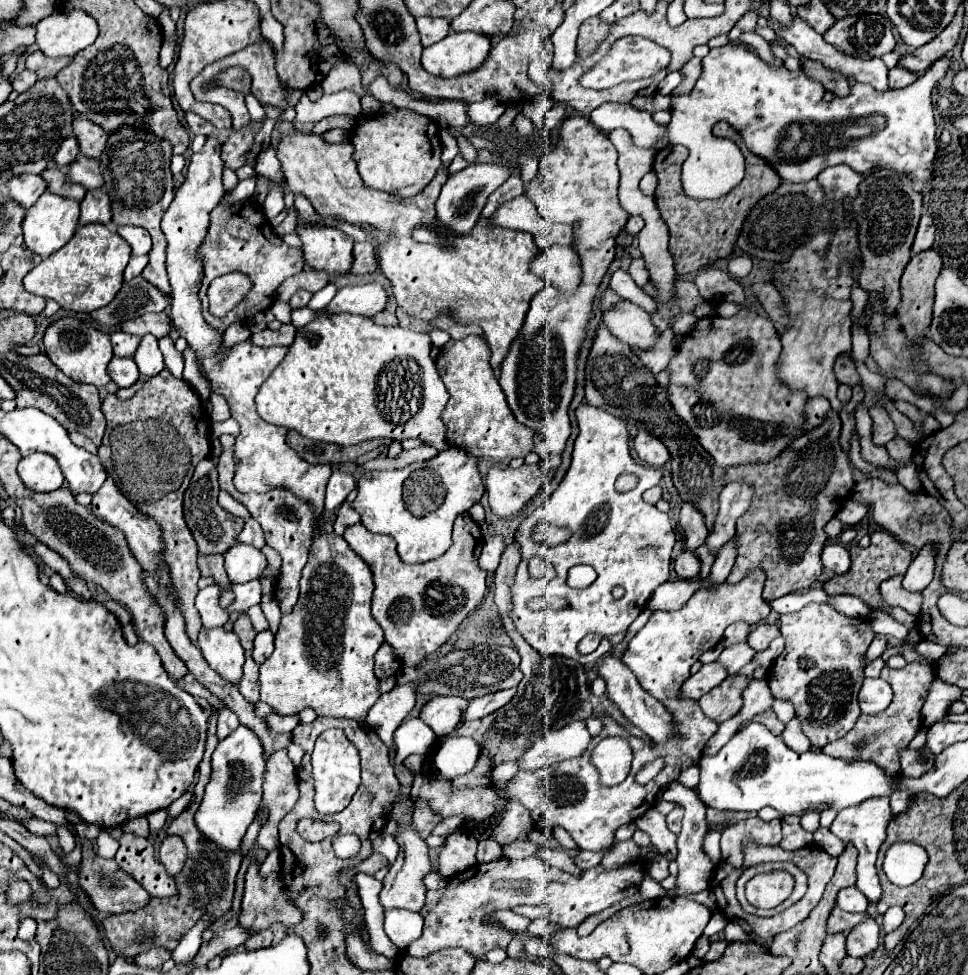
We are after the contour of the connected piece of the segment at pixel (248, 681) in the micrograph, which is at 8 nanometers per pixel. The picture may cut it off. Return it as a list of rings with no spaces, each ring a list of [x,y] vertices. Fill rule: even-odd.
[[[248,658],[246,664],[243,665],[243,676],[239,680],[240,693],[252,704],[256,704],[260,700],[260,680],[258,680],[258,664]]]

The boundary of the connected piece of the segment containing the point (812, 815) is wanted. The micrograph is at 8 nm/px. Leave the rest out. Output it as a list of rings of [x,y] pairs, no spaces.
[[[806,812],[802,816],[802,828],[806,832],[816,832],[818,830],[818,820],[820,820],[820,814],[818,812]]]

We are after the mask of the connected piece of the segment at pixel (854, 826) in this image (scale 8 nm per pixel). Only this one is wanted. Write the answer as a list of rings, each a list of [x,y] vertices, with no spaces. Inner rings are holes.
[[[880,796],[880,798],[868,798],[862,804],[844,808],[838,812],[836,820],[830,826],[830,832],[834,836],[838,836],[844,842],[852,842],[858,850],[858,880],[856,880],[856,888],[870,900],[876,902],[880,898],[880,882],[878,882],[878,874],[876,874],[876,856],[878,856],[878,848],[882,846],[882,842],[886,840],[886,826],[888,820],[892,818],[890,812],[890,798],[888,796]]]

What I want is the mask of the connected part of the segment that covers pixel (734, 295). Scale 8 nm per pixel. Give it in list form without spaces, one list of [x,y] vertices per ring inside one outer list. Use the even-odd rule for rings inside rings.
[[[704,268],[694,276],[694,284],[704,299],[736,302],[742,306],[742,310],[732,318],[700,318],[694,328],[676,344],[676,354],[666,366],[666,370],[670,370],[668,402],[674,408],[676,416],[690,428],[690,432],[698,438],[702,448],[714,458],[718,466],[768,462],[776,458],[792,440],[804,434],[800,430],[800,424],[804,422],[802,412],[808,398],[804,396],[804,392],[790,392],[788,388],[784,388],[784,384],[780,384],[776,372],[778,354],[782,350],[778,332],[768,318],[748,310],[746,294],[740,282],[732,280],[718,268]]]

